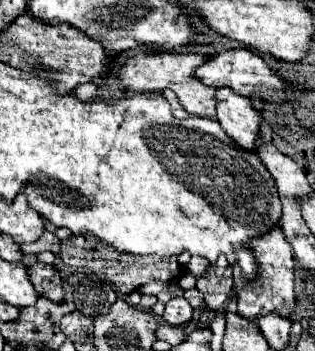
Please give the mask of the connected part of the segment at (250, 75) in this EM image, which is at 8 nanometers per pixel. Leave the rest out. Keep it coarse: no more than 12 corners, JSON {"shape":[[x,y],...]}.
{"shape":[[249,49],[209,57],[197,71],[207,87],[287,101],[285,81]]}

